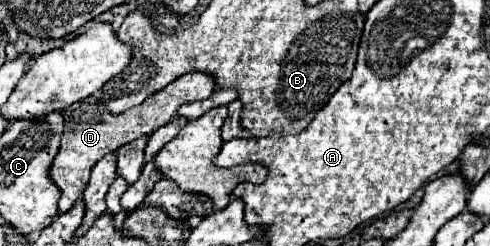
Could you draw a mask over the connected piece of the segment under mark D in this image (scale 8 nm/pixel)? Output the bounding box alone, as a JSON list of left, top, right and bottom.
[50,71,216,213]

